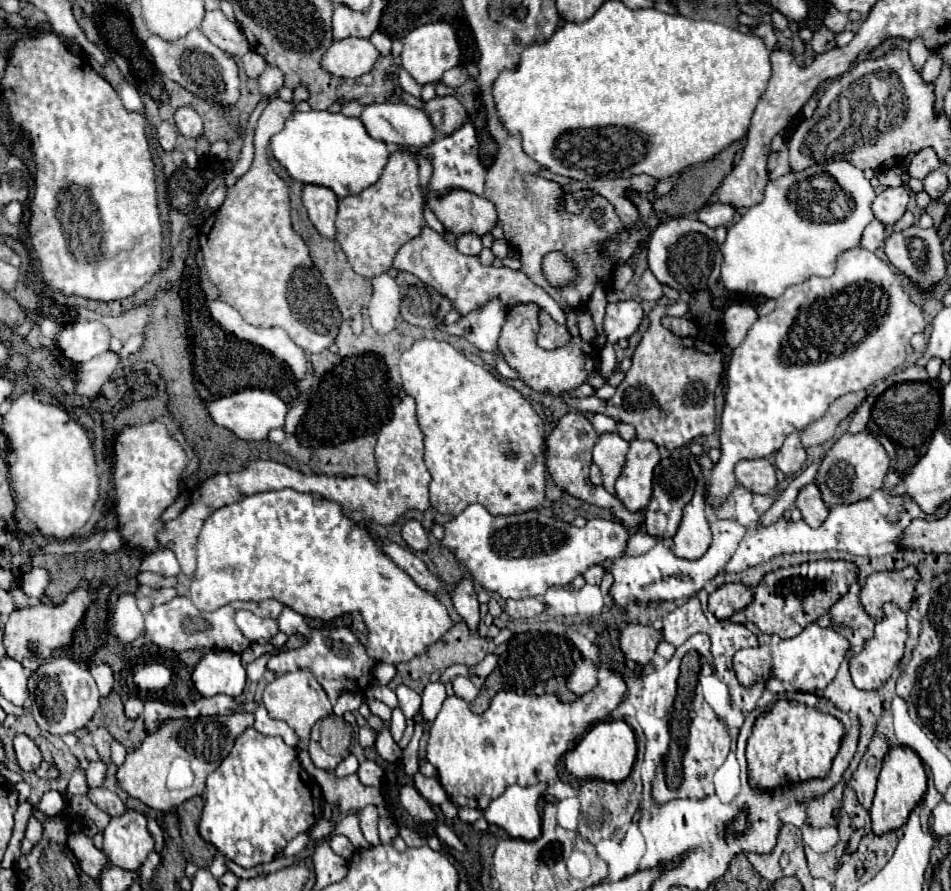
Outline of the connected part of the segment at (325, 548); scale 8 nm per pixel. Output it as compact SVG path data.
M293 488L253 494L213 512L199 534L197 570L189 592L199 610L217 610L233 600L273 598L307 618L333 620L341 614L359 612L369 628L367 654L377 662L389 664L399 664L423 654L429 644L437 642L451 628L445 606L435 596L421 590L405 570L385 556L381 542L369 528L351 520L341 504Z

